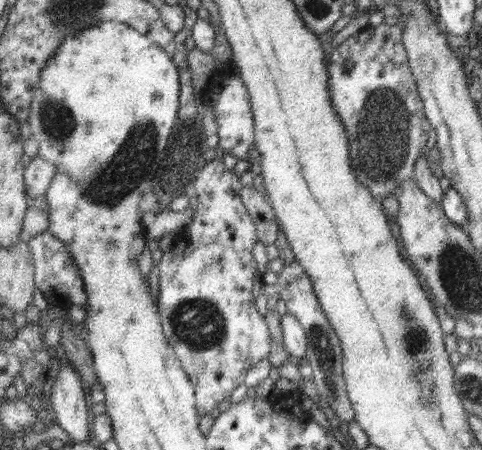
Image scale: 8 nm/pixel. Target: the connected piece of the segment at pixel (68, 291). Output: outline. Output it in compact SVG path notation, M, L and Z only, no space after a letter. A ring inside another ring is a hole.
M48 231L32 237L27 243L32 250L35 287L42 291L48 305L68 308L73 304L87 310L88 295L85 294L81 273L73 262L66 244L54 238Z

